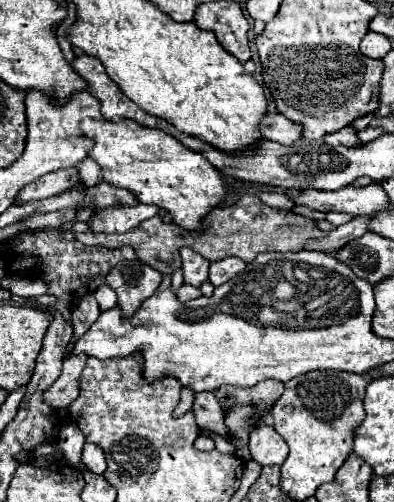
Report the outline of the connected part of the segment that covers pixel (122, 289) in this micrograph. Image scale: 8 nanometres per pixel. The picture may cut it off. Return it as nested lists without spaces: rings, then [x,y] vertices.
[[[120,262],[108,274],[108,286],[116,292],[118,304],[126,316],[132,316],[162,282],[162,274],[144,262]]]

